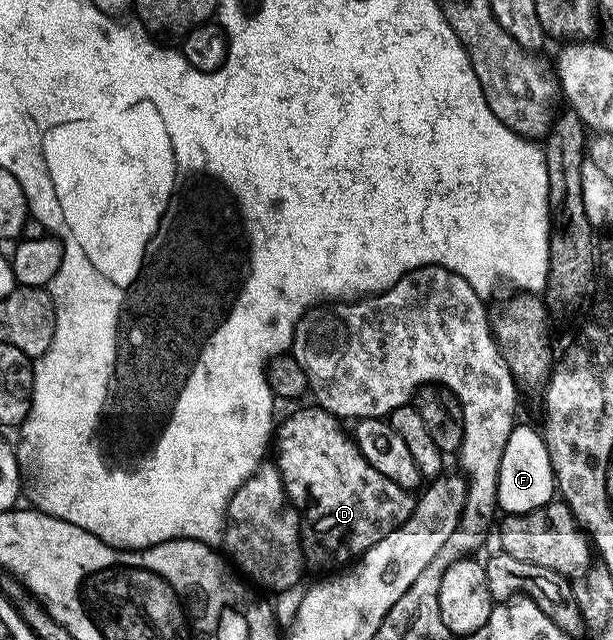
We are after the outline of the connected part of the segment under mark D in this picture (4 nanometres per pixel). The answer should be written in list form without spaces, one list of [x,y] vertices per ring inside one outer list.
[[[321,408],[297,409],[282,425],[280,422],[275,437],[275,464],[281,472],[285,496],[292,504],[293,501],[297,504],[295,509],[301,520],[301,552],[312,568],[314,565],[317,569],[328,571],[348,566],[368,549],[375,547],[379,539],[391,535],[391,531],[398,529],[412,515],[415,504],[414,494],[410,490],[379,475],[379,471],[375,471],[375,467],[363,459],[346,430],[345,433],[341,430],[341,425],[338,418]]]

